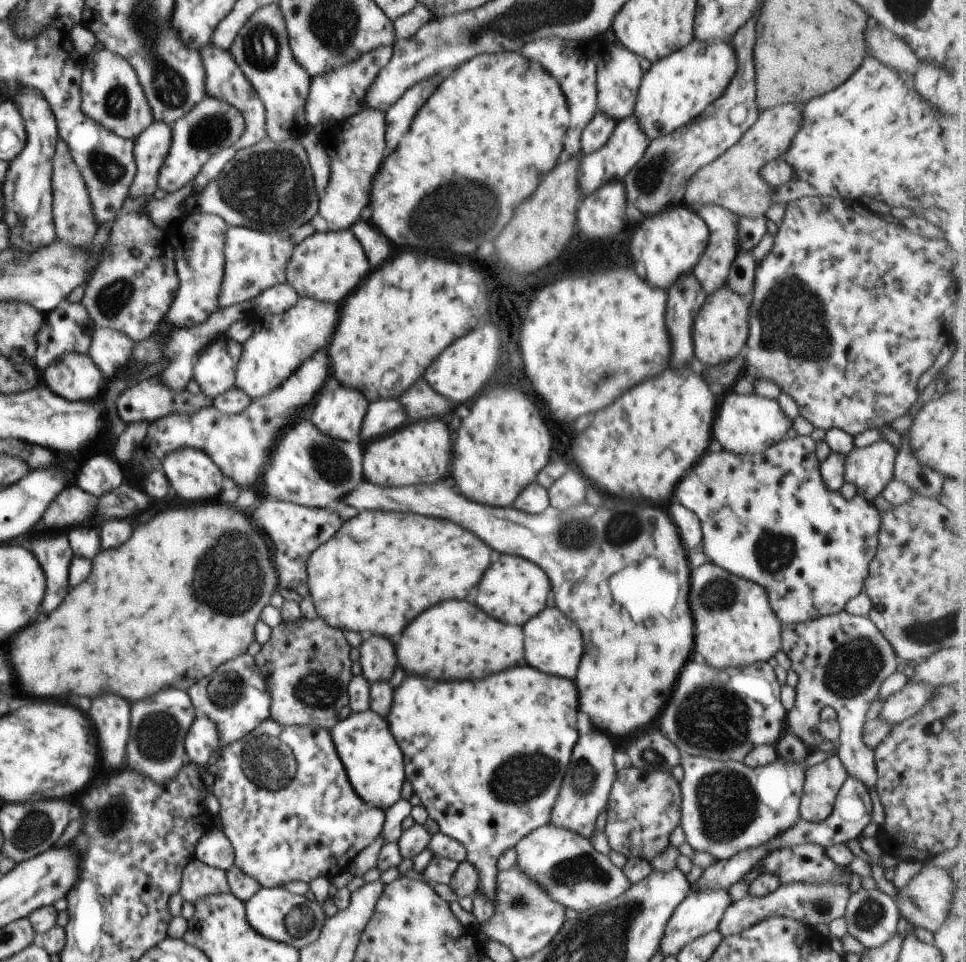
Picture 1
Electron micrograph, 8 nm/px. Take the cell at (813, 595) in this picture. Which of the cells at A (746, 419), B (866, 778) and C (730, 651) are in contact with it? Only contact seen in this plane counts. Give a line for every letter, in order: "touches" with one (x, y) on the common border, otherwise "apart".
A: touches (749, 454)
B: touches (811, 618)
C: touches (750, 580)

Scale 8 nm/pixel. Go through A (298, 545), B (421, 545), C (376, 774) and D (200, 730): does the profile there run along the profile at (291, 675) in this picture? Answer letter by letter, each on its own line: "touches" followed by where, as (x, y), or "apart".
A: touches (291, 621)
B: touches (329, 624)
C: touches (341, 719)
D: apart

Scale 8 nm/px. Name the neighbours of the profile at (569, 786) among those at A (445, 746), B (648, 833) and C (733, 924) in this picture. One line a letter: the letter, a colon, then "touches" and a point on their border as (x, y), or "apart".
A: touches (562, 780)
B: touches (610, 789)
C: apart

